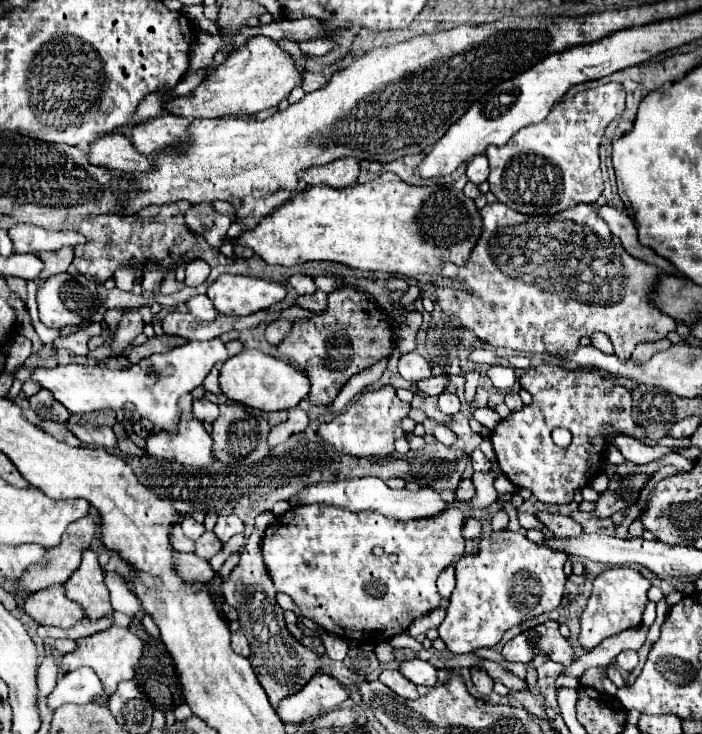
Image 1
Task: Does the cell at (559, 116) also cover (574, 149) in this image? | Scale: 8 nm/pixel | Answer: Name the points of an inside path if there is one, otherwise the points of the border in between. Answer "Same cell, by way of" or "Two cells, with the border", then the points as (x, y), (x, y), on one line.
Same cell, by way of (565, 133)

